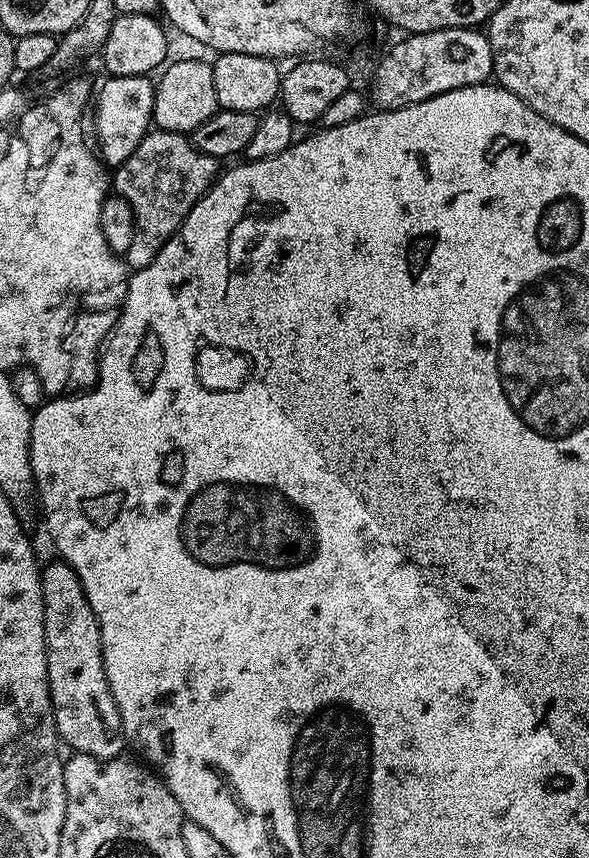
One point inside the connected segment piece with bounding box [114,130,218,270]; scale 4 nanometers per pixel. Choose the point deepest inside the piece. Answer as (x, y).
(161, 182)

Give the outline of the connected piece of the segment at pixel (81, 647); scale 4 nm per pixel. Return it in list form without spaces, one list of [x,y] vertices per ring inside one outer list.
[[[53,559],[53,564],[44,564],[40,573],[42,602],[44,603],[44,637],[48,651],[48,685],[52,709],[56,719],[56,735],[65,745],[72,747],[73,753],[90,754],[99,760],[114,760],[126,748],[124,723],[120,720],[118,706],[112,697],[112,691],[104,669],[104,655],[100,645],[100,623],[90,610],[90,602],[82,590],[78,574],[63,560]]]

